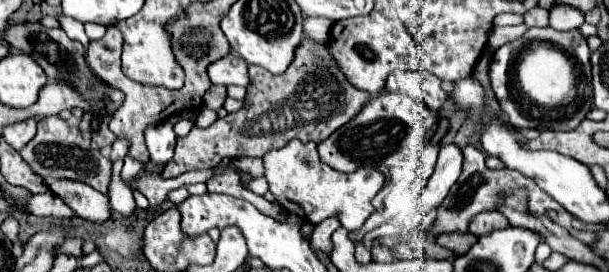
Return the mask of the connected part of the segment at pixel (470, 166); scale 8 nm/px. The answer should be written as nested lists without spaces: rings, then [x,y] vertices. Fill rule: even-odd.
[[[472,145],[464,147],[462,151],[464,155],[464,165],[462,165],[462,175],[458,177],[458,181],[452,185],[450,193],[446,195],[446,199],[440,203],[438,207],[438,215],[436,221],[432,225],[432,233],[434,235],[442,235],[442,233],[468,233],[468,225],[472,221],[472,217],[476,217],[482,211],[496,211],[498,209],[498,201],[500,201],[500,193],[508,191],[508,189],[526,189],[528,193],[528,209],[536,215],[544,215],[548,211],[558,211],[564,213],[564,207],[560,207],[556,201],[552,201],[552,197],[544,195],[544,191],[540,191],[536,187],[536,183],[532,183],[532,179],[520,175],[518,171],[508,171],[508,169],[500,169],[500,171],[492,171],[484,165],[484,153]]]

